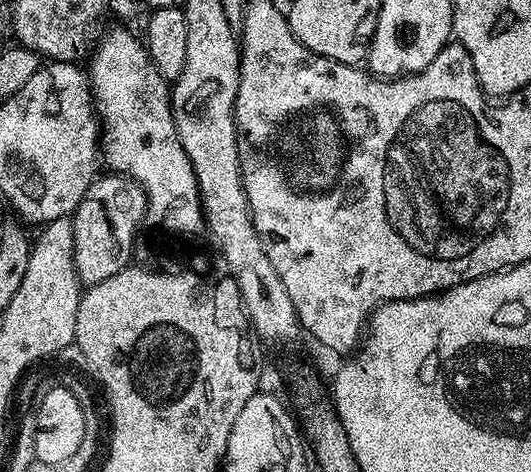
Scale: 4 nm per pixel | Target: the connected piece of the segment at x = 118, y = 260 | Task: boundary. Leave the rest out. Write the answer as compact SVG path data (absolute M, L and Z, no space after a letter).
M102 174L90 183L86 196L72 213L74 265L83 285L99 284L104 278L112 278L112 274L120 274L120 270L128 267L136 252L134 235L144 224L145 215L146 192L132 177Z

